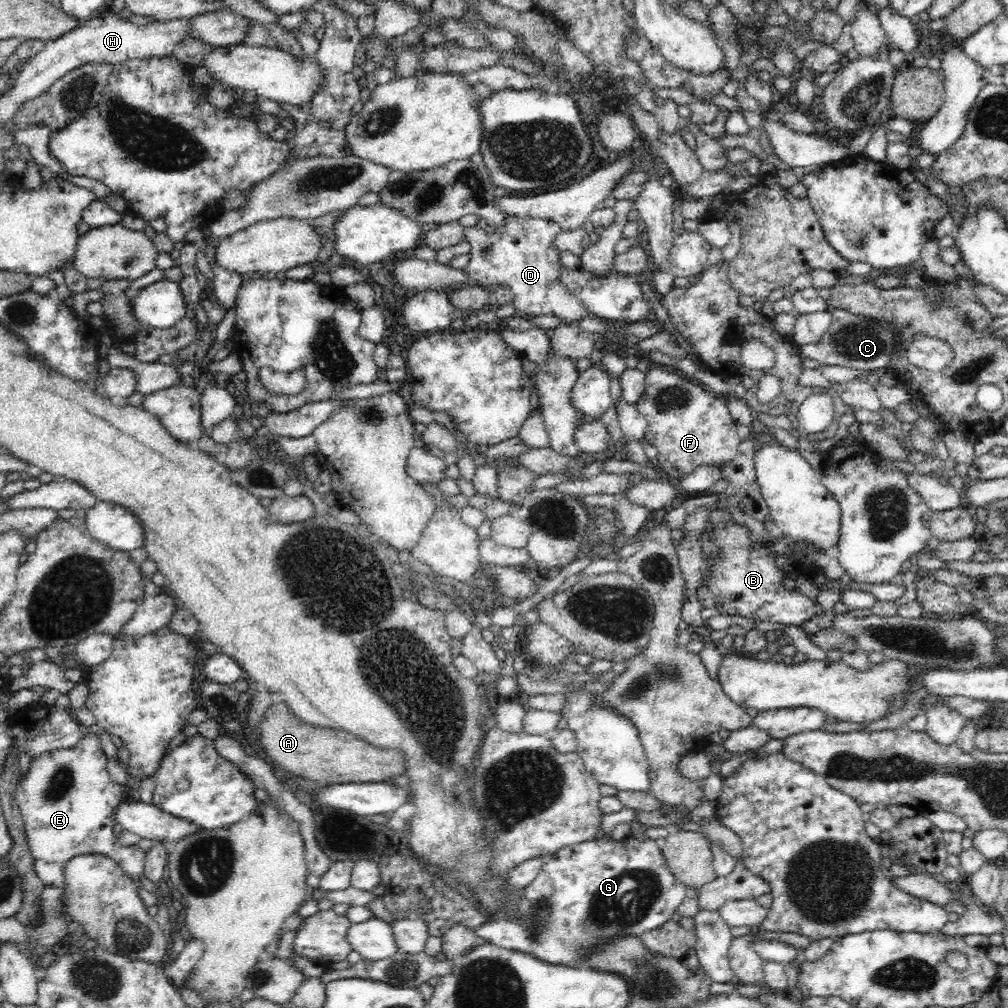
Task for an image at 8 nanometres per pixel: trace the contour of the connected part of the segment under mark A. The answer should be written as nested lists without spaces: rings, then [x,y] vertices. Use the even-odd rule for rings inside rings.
[[[279,698],[266,709],[259,729],[260,746],[268,760],[278,764],[286,772],[314,782],[324,780],[326,784],[382,783],[386,778],[405,774],[407,767],[407,760],[402,752],[380,750],[376,746],[370,746],[369,742],[354,738],[348,732],[336,732],[302,723],[290,713],[285,701]]]

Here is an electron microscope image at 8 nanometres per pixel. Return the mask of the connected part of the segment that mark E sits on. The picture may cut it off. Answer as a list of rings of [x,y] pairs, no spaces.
[[[86,733],[76,746],[53,750],[35,756],[28,771],[19,778],[15,790],[15,799],[20,809],[27,843],[34,859],[34,873],[44,885],[54,888],[64,886],[64,866],[70,858],[81,854],[106,855],[120,869],[138,882],[143,874],[147,852],[139,846],[125,847],[117,837],[118,824],[113,817],[115,808],[122,802],[122,785],[112,780],[106,762],[108,758],[100,745],[99,737]]]

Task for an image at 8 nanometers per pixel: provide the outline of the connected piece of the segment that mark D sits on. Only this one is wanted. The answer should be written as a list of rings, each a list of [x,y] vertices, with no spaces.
[[[506,215],[503,225],[496,227],[492,234],[487,234],[476,225],[464,228],[465,239],[471,245],[470,260],[464,271],[472,282],[482,286],[507,286],[513,294],[512,303],[517,312],[524,315],[552,315],[561,318],[565,324],[575,324],[588,312],[582,301],[570,292],[568,287],[560,283],[563,266],[560,265],[561,252],[553,246],[555,237],[563,230],[558,222],[552,219],[530,218]]]

